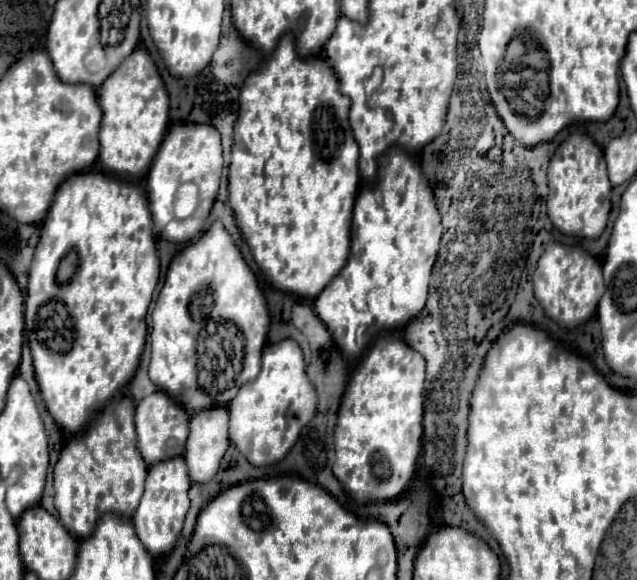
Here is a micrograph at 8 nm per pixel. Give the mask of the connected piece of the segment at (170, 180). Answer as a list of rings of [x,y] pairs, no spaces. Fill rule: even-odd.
[[[179,123],[179,125],[170,126],[169,133],[165,135],[159,147],[159,153],[155,155],[149,175],[147,175],[147,197],[151,205],[155,233],[159,237],[173,243],[183,243],[183,241],[193,239],[201,231],[203,221],[209,215],[209,209],[217,197],[221,169],[223,169],[221,137],[213,125]],[[185,183],[193,183],[197,187],[197,207],[189,217],[179,219],[175,215],[177,191]]]

